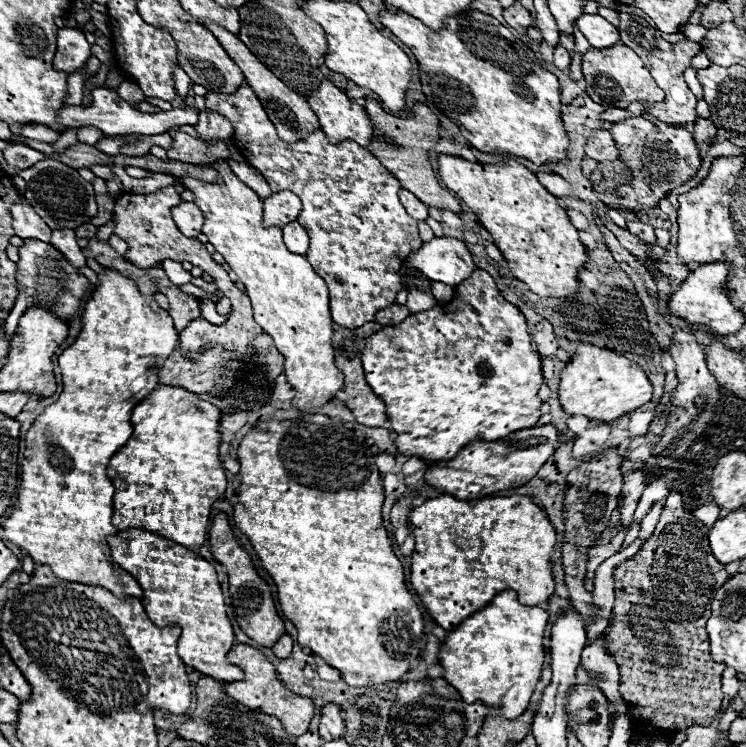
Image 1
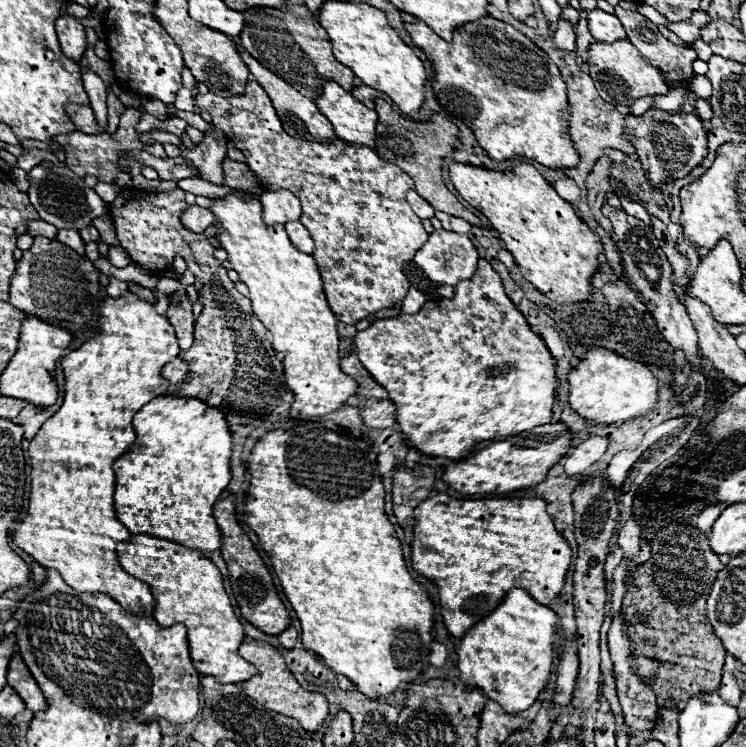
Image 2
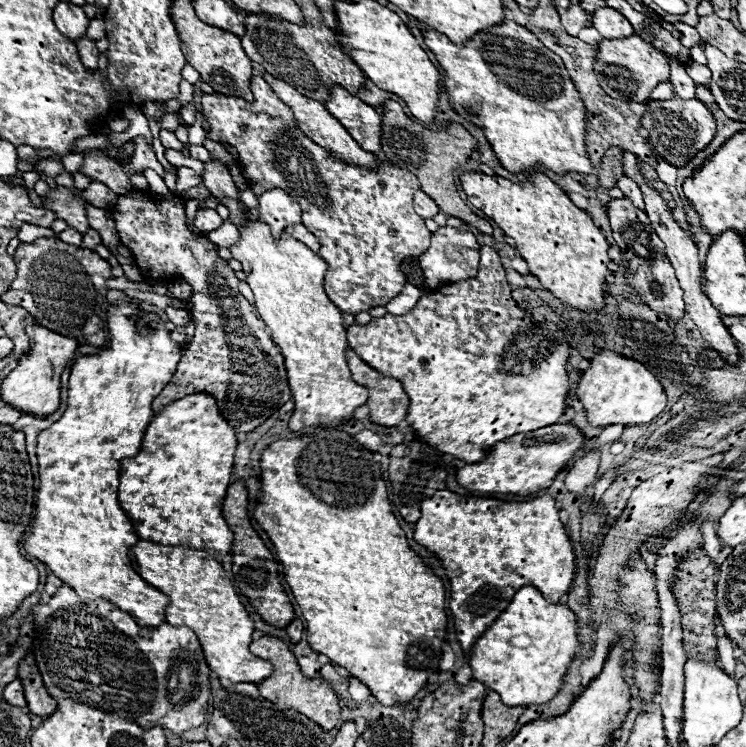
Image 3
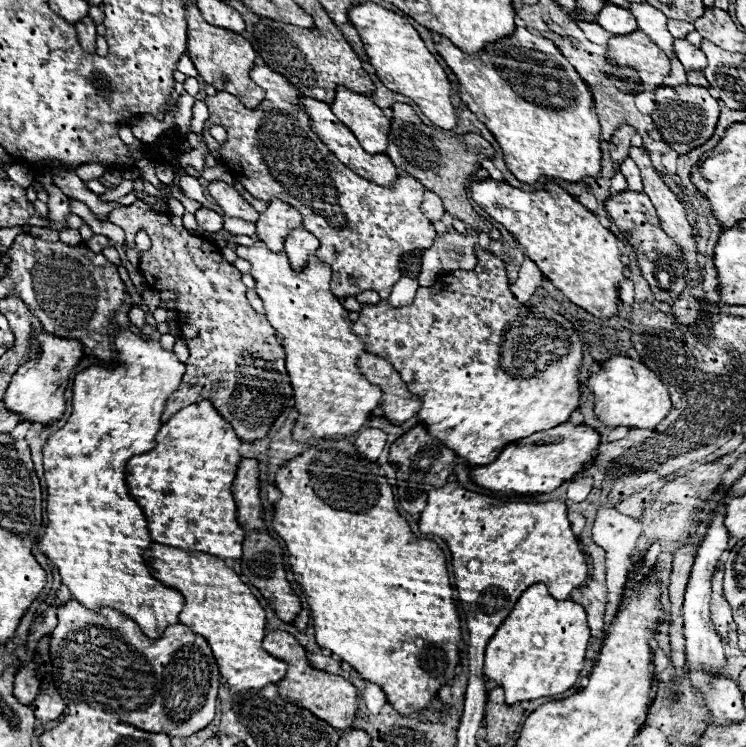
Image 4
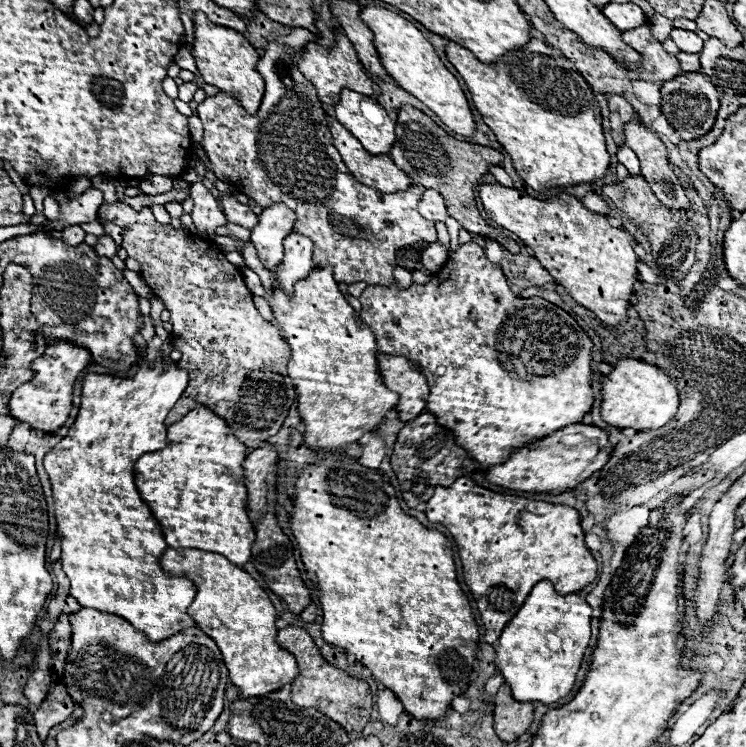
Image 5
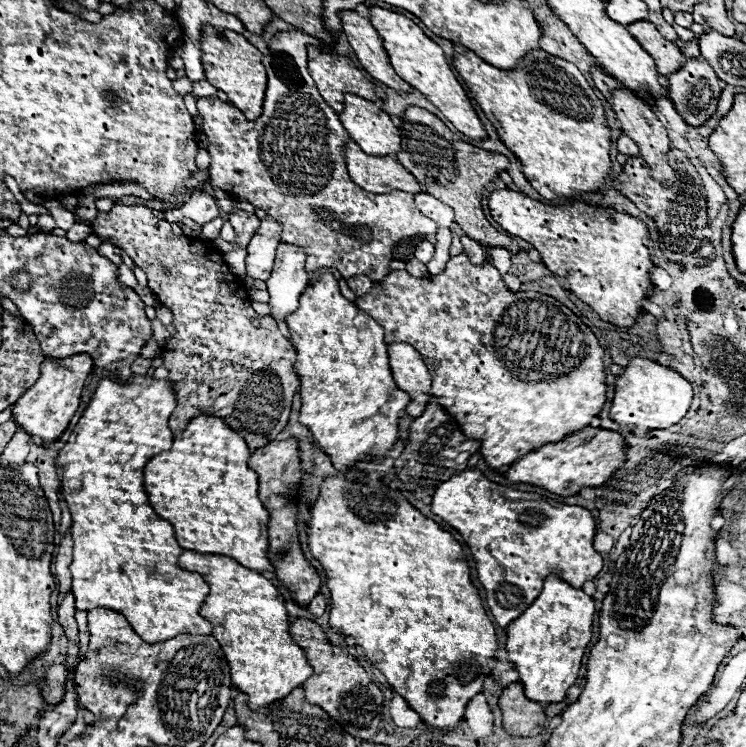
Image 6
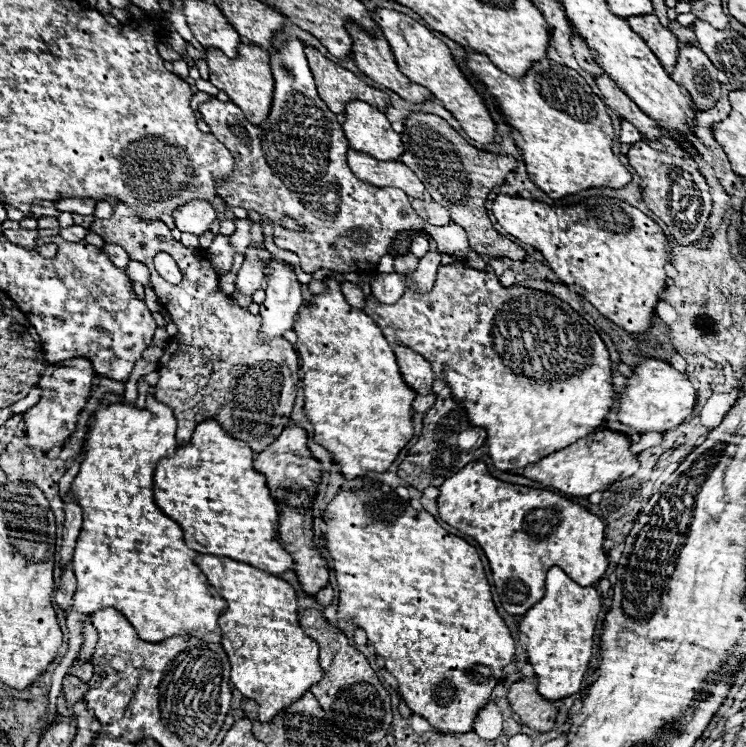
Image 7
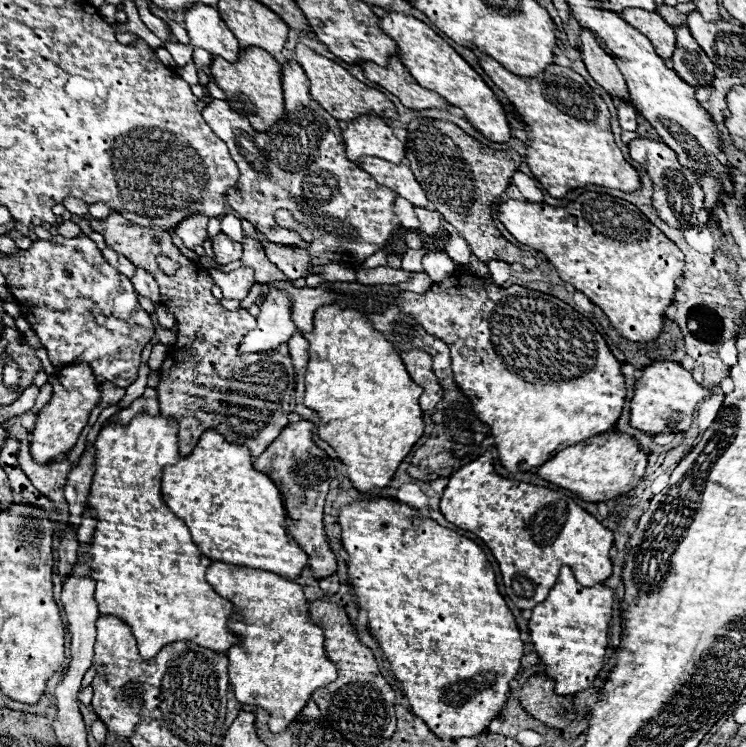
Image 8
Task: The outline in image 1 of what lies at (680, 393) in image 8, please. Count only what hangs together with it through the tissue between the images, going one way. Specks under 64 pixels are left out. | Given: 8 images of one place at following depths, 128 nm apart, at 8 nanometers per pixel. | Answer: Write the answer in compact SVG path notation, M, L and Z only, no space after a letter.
M580 344L576 354L570 358L570 362L560 374L560 386L558 386L560 406L568 414L580 414L590 420L598 422L616 420L640 408L642 404L650 402L650 398L652 398L652 384L636 362L612 350L598 348L592 344Z

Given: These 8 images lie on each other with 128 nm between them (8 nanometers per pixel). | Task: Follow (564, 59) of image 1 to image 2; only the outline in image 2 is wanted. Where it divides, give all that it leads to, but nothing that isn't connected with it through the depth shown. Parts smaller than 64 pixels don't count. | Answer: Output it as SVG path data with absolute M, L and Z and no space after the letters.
M564 20L558 22L558 28L554 32L554 48L564 50L564 52L574 52L574 48L576 48L576 44L574 44L574 26L570 26Z

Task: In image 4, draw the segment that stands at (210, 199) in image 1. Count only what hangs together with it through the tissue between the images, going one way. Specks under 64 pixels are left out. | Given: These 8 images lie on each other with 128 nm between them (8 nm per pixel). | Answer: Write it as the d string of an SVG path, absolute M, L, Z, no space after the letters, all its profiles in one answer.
M262 240L252 246L238 246L236 254L250 262L250 274L264 302L266 318L280 334L286 350L286 370L298 410L292 436L296 440L352 436L378 408L382 392L358 374L356 360L364 352L364 344L350 332L348 310L330 292L330 266L310 256L306 266L296 272L286 252L270 252Z

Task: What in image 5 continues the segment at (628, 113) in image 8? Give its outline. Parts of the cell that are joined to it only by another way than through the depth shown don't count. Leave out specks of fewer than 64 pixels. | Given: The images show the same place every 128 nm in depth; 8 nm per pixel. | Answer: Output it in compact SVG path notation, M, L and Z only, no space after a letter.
M626 146L618 148L618 162L624 164L632 176L640 176L640 164L638 164L638 158L634 156L634 152L632 152L630 148L626 148Z

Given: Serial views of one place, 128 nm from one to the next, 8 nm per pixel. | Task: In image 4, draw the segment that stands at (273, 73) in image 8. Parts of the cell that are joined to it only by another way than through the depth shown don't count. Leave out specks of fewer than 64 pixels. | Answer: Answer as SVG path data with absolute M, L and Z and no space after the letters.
M184 2L184 10L186 10L186 22L188 22L188 50L186 50L186 54L194 62L198 74L204 78L206 84L214 86L216 90L238 96L246 108L256 108L262 102L264 92L248 76L250 68L254 68L254 62L256 62L256 52L250 46L250 42L244 40L236 32L206 24L202 14L198 12L196 4L192 4L192 2Z

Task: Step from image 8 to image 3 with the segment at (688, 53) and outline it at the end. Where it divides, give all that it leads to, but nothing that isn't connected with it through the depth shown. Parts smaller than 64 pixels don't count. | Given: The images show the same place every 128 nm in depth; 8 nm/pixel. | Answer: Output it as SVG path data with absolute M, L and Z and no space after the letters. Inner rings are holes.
M664 100L664 102L648 102L648 110L640 120L640 126L648 132L648 142L652 144L658 158L668 160L672 166L686 166L700 150L704 150L716 134L716 122L710 110L700 100ZM674 132L678 132L678 140L674 140ZM682 132L686 132L686 148L678 148L682 144Z

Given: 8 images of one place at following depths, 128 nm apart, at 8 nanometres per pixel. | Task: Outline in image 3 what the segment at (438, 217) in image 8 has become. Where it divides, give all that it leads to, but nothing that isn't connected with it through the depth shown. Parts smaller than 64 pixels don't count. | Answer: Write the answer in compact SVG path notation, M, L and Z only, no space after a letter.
M418 190L418 192L414 194L414 210L416 210L422 218L434 218L434 216L440 212L440 208L434 204L434 200L430 200L422 190Z

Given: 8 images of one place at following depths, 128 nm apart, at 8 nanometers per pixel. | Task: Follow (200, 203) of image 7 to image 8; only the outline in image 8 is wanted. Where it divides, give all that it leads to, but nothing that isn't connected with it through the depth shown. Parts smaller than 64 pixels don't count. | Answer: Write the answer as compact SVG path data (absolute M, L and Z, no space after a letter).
M194 214L194 216L188 216L186 220L182 220L182 224L178 224L174 228L174 232L184 240L184 244L188 248L192 246L198 246L204 242L206 238L206 224L208 224L210 218L202 216L202 214Z

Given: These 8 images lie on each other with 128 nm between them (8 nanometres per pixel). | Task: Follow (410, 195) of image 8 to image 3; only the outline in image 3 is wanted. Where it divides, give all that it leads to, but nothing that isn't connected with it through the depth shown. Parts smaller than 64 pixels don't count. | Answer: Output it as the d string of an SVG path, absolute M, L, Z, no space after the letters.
M262 74L262 78L272 86L274 94L276 94L284 104L288 104L288 106L292 108L294 120L298 120L298 128L300 128L310 140L314 140L318 146L326 148L332 156L336 156L336 158L340 158L340 160L344 160L344 162L352 162L352 164L368 166L368 168L374 168L374 166L376 166L376 160L378 160L378 158L376 158L372 152L362 150L362 148L352 140L352 136L346 132L346 128L342 128L342 124L338 124L338 120L334 120L334 116L330 116L330 112L326 112L324 104L302 96L302 94L300 94L298 90L294 90L290 84L286 84L284 80L278 80L278 78L270 76L270 74Z

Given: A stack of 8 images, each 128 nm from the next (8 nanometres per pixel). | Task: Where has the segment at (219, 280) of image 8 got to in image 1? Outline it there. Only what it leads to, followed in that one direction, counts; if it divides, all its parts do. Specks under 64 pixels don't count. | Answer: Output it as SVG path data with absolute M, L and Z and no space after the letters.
M282 190L264 200L264 224L266 226L286 226L298 218L302 204L298 196L290 190Z

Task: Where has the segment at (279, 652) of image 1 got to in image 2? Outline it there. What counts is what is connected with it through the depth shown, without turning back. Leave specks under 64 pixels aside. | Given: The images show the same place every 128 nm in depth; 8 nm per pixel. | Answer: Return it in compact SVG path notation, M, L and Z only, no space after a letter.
M286 628L280 636L278 636L278 640L280 640L280 644L282 644L282 648L286 648L286 650L290 650L290 648L294 648L294 644L296 644L296 636L298 636L298 632L296 632L296 628Z

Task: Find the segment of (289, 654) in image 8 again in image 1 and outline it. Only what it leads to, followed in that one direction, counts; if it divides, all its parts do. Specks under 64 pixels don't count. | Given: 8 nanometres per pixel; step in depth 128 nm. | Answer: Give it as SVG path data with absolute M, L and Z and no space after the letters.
M122 530L114 536L106 536L106 542L112 560L140 582L142 604L148 618L156 626L178 624L182 628L178 654L184 664L216 682L242 680L242 670L226 662L226 652L234 644L234 632L212 564L190 548L146 530Z

